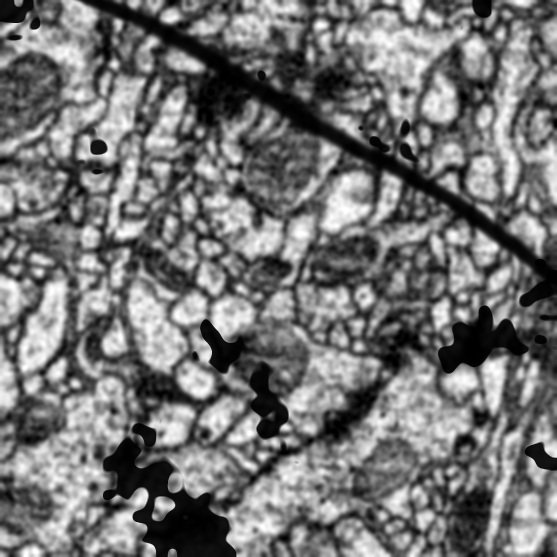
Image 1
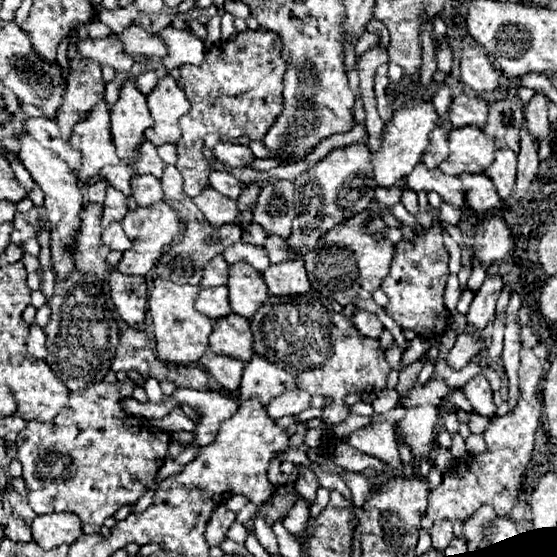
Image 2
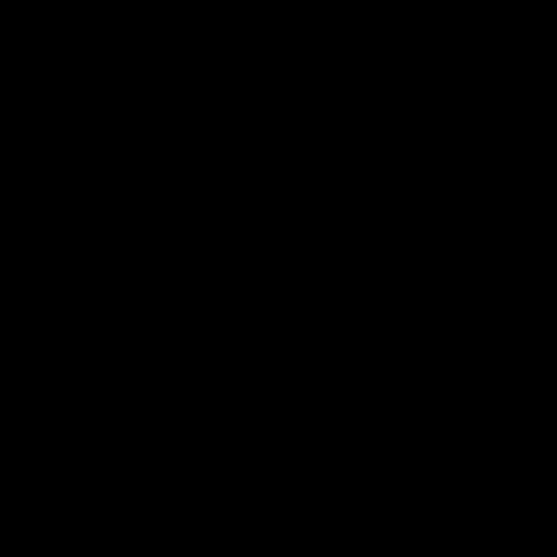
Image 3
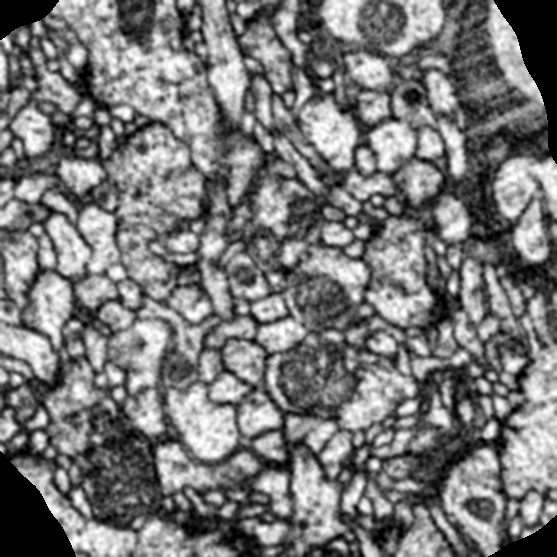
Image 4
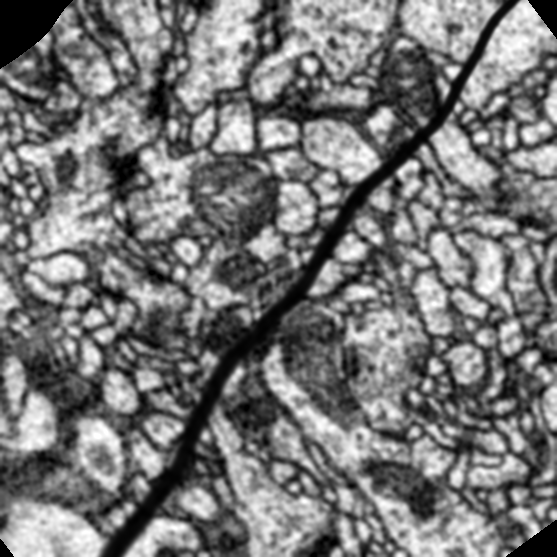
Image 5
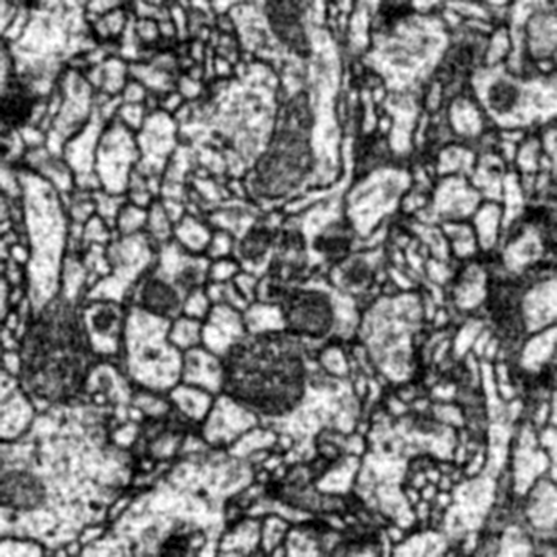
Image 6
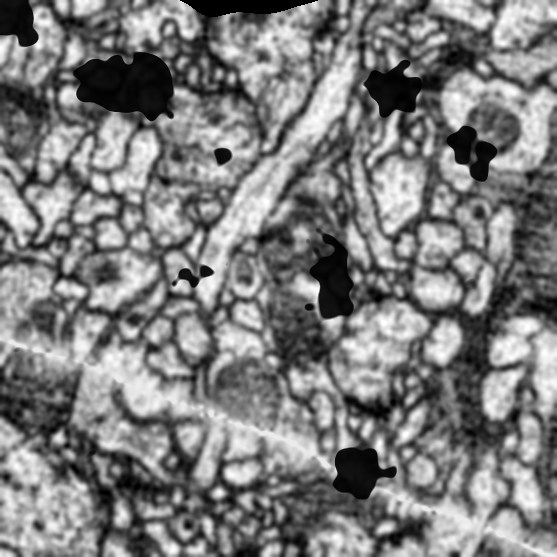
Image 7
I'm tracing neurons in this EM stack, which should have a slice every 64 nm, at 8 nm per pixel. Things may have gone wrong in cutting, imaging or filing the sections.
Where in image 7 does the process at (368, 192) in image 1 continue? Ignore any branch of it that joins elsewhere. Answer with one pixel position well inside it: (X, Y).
(398, 186)

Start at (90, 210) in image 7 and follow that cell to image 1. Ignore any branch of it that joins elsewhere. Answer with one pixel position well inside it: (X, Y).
(164, 171)

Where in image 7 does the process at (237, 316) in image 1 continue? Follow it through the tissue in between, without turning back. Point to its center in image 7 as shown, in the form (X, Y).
(196, 341)

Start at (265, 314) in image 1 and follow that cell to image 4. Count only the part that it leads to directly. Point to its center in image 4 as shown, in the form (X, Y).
(278, 336)

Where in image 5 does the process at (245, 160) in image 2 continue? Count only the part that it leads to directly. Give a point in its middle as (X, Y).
(360, 292)

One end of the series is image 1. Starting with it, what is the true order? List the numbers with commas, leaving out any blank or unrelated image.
1, 5, 6, 2, 4, 7

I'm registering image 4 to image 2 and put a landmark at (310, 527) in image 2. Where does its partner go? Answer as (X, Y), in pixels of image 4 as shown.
(410, 549)

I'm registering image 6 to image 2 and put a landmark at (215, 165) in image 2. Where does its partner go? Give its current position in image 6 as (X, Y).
(199, 198)

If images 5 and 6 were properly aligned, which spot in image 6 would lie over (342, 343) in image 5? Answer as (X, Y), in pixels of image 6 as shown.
(253, 164)

